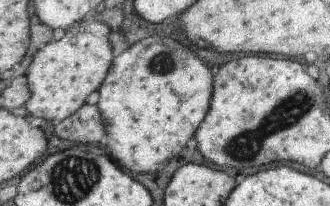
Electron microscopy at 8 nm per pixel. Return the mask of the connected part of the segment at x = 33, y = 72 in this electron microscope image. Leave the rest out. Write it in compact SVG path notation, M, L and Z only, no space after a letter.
M95 19L81 21L69 27L61 39L45 43L45 46L33 55L31 65L25 73L27 87L31 91L31 97L23 103L27 116L33 115L55 123L70 117L86 103L87 96L98 90L113 59L107 40L109 32L110 29L105 24L97 23Z

